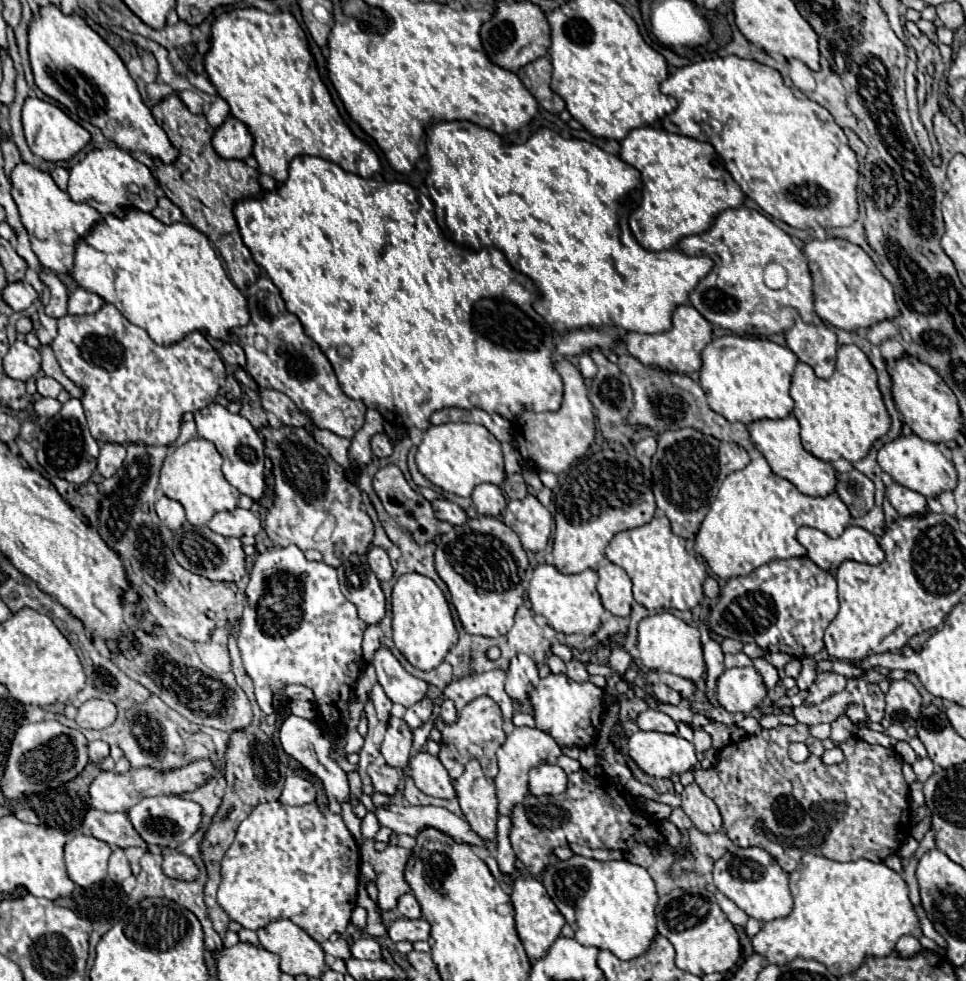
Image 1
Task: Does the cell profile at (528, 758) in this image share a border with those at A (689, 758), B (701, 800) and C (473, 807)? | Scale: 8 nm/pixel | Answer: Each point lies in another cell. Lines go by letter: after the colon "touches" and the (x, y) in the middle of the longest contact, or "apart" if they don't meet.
A: apart
B: apart
C: touches (496, 796)

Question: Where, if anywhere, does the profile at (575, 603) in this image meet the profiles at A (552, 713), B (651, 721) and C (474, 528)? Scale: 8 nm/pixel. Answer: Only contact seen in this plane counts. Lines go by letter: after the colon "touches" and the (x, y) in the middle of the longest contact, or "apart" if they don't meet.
A: apart
B: apart
C: touches (528, 575)

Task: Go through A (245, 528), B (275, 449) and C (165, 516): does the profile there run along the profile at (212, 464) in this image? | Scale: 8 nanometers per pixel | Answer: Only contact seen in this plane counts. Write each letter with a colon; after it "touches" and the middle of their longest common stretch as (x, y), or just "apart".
A: touches (220, 511)
B: apart
C: touches (177, 502)

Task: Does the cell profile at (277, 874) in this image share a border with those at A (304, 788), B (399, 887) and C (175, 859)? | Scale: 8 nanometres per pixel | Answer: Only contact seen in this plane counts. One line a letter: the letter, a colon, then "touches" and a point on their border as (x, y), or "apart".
A: touches (295, 805)
B: touches (360, 854)
C: apart

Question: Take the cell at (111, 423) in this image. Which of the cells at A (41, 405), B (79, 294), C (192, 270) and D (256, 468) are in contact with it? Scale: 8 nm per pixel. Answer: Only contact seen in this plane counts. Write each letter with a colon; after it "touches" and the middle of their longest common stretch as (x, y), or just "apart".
A: apart
B: touches (87, 313)
C: touches (145, 329)
D: touches (205, 406)

